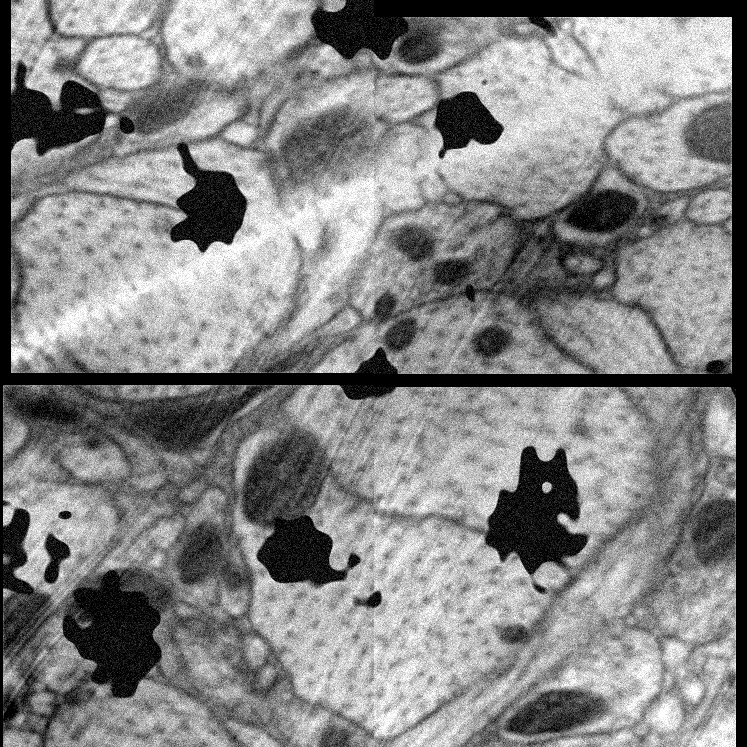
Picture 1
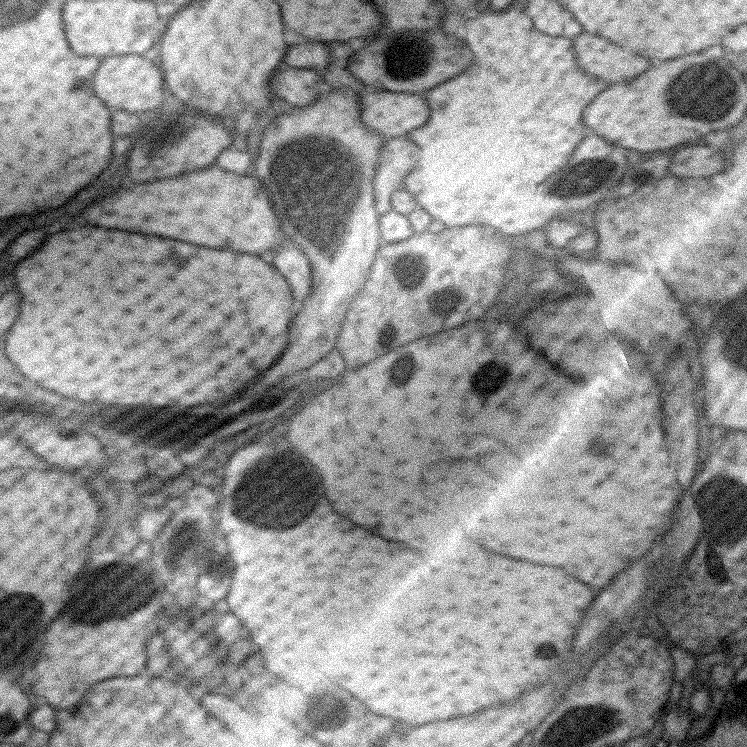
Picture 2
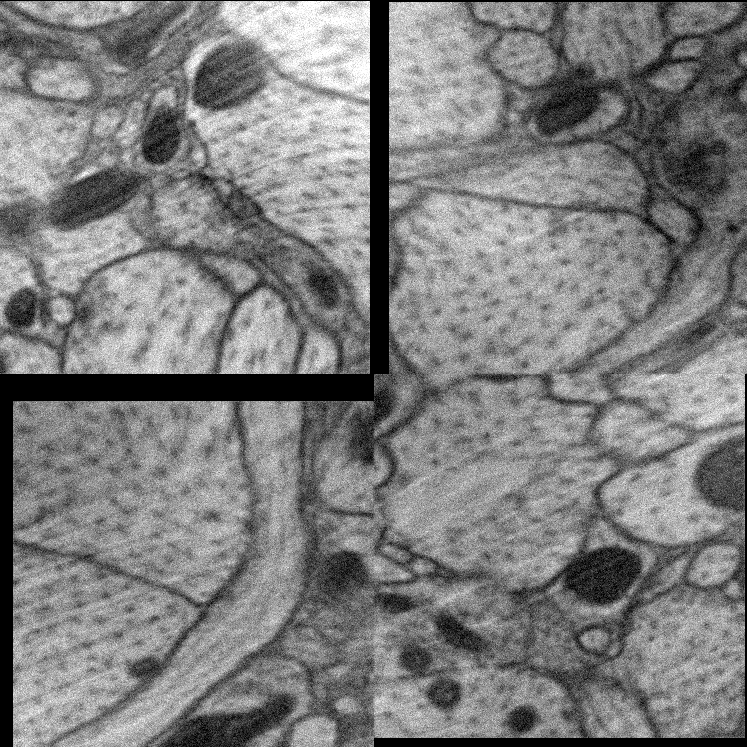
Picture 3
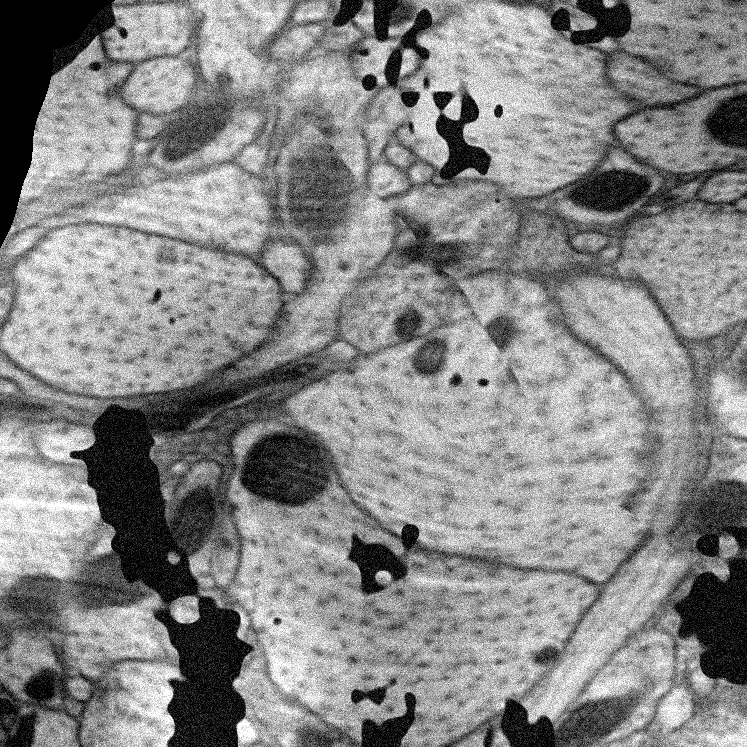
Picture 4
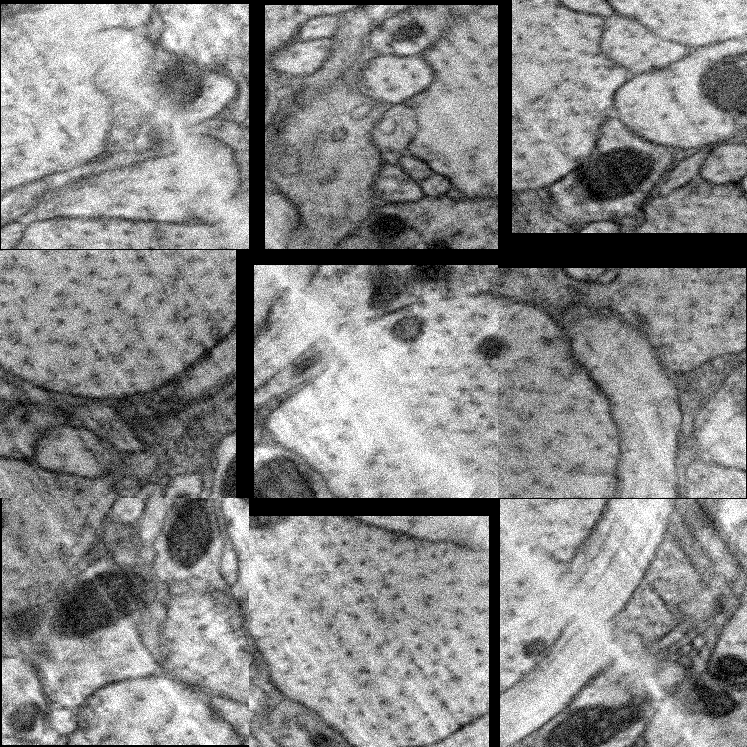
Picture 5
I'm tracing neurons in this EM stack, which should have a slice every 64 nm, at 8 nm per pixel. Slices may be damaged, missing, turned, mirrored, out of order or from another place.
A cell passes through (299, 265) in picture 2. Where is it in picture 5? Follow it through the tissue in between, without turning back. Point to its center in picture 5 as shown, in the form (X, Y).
(276, 218)

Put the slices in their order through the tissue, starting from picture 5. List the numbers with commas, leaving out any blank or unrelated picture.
5, 3, 4, 1, 2

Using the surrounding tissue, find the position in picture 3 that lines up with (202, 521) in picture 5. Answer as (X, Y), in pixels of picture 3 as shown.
(169, 127)

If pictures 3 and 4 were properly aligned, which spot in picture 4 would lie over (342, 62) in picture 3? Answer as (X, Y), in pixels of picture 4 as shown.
(384, 490)

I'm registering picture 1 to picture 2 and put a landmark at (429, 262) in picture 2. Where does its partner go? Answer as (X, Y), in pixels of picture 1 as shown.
(441, 234)

